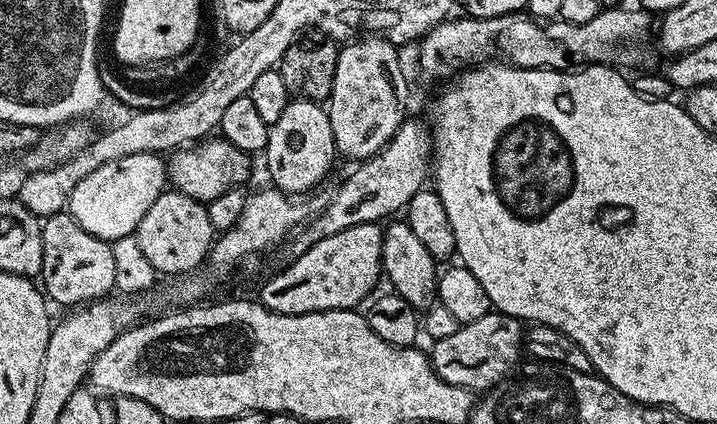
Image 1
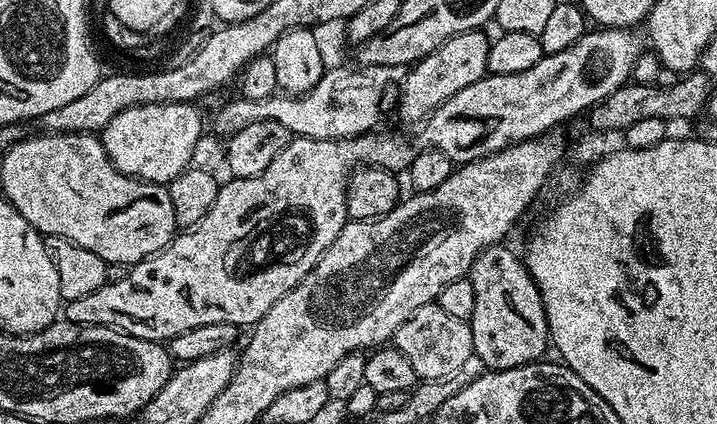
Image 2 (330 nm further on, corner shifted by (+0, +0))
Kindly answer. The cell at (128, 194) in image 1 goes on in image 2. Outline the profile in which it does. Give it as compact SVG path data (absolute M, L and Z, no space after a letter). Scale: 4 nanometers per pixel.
M189 102L187 104L147 104L122 110L122 114L110 118L103 132L99 133L110 162L119 172L131 176L133 180L146 180L150 184L167 186L192 164L194 146L198 146L198 138L205 135L204 120L196 107L195 103Z

